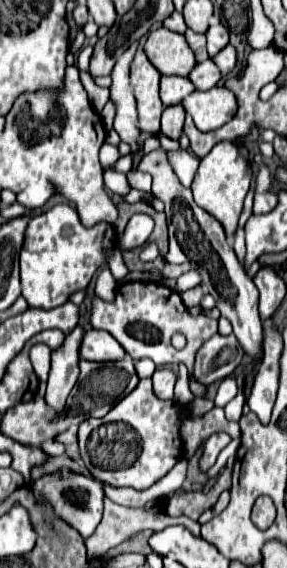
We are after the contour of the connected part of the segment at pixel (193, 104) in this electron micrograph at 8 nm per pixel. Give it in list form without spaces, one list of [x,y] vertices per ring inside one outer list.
[[[220,84],[206,92],[194,92],[194,96],[188,96],[182,106],[194,118],[198,130],[210,132],[234,118],[238,100],[226,86]]]

